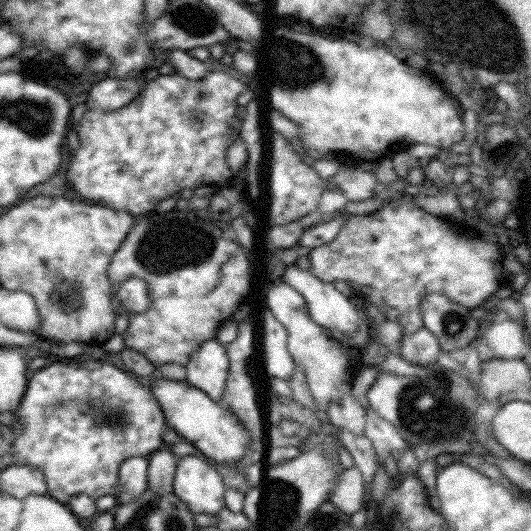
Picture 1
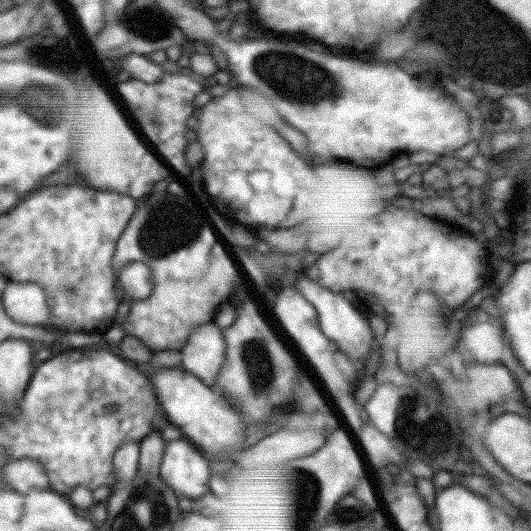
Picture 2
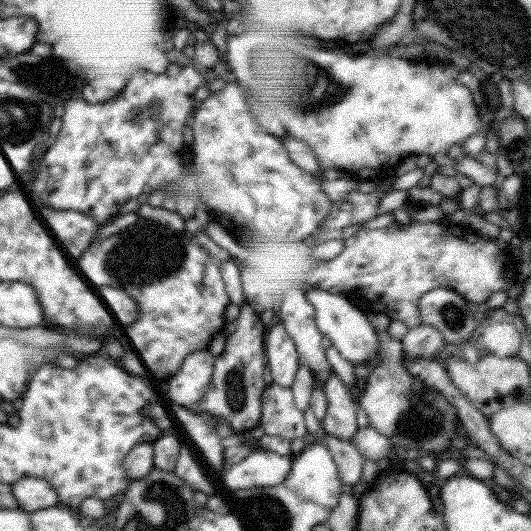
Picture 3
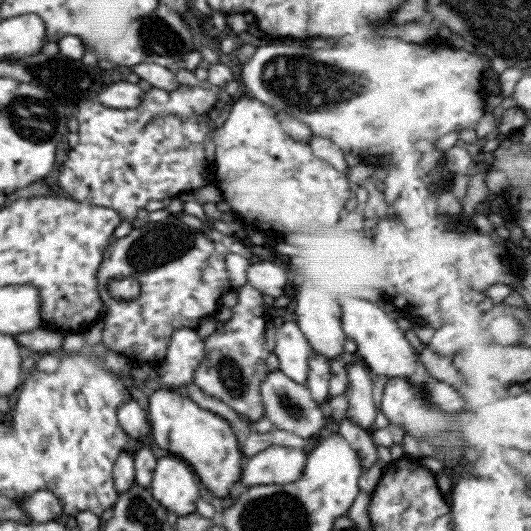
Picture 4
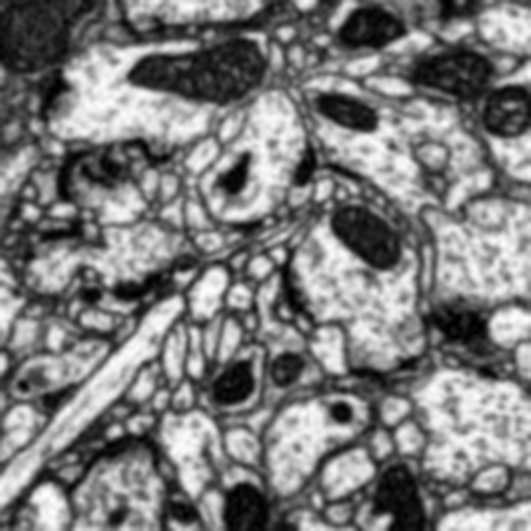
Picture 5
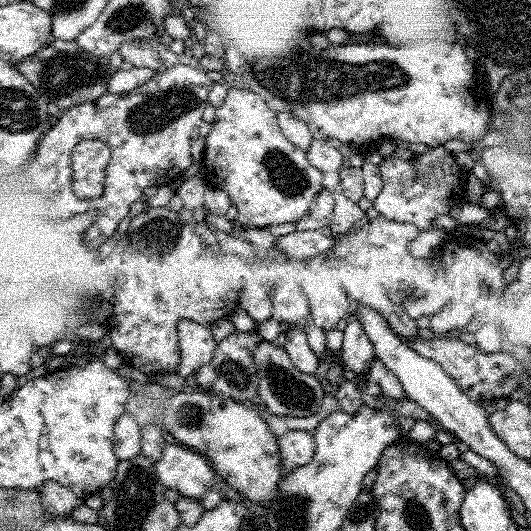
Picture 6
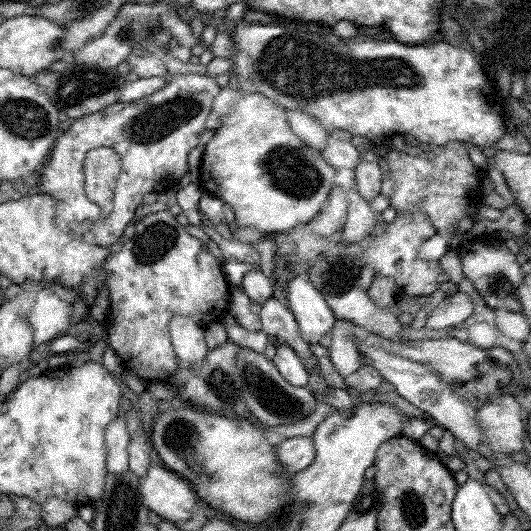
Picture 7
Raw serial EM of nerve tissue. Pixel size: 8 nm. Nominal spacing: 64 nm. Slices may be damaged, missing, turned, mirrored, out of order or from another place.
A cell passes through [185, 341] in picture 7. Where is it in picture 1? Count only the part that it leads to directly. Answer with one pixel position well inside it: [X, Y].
[208, 369]

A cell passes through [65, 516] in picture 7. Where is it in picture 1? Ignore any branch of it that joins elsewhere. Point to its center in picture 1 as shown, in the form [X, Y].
[19, 481]

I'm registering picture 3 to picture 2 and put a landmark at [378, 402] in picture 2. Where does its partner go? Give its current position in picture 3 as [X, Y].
[377, 400]

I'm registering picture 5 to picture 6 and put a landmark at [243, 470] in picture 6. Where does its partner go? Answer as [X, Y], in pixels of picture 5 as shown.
[289, 469]

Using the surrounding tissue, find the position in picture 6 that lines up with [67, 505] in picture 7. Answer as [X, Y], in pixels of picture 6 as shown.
[74, 496]

